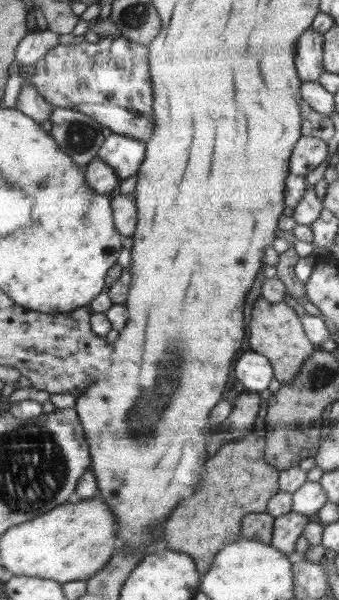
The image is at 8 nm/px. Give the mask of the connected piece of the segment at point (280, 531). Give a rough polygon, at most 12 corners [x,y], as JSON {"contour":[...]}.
{"contour":[[294,511],[274,518],[271,545],[293,558],[313,518]]}

